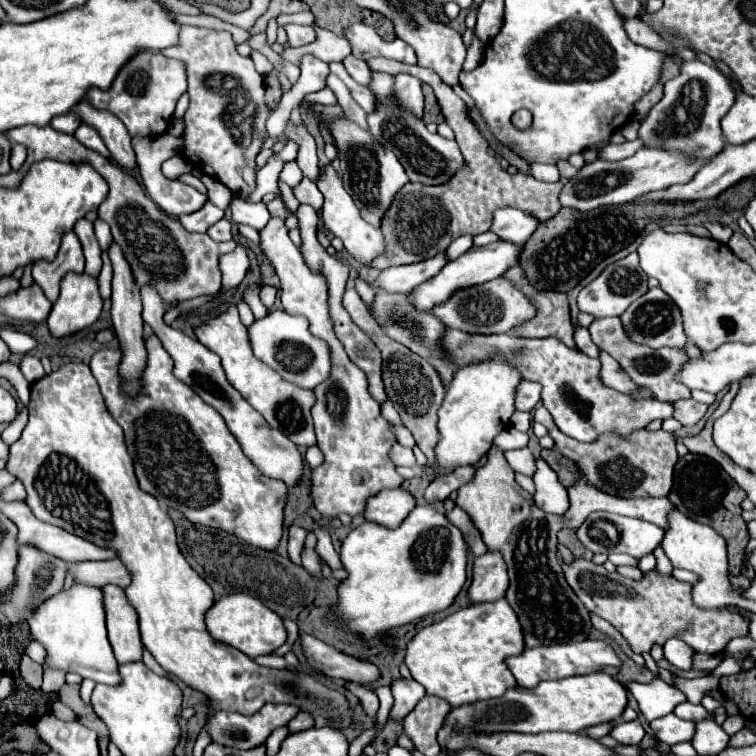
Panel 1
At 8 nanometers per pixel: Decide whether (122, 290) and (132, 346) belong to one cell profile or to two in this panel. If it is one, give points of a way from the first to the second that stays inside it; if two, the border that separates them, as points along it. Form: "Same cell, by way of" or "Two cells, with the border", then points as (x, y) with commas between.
Same cell, by way of (128, 318)

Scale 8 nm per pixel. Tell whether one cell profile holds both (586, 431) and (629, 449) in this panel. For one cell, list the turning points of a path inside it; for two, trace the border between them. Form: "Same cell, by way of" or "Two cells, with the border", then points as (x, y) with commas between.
Two cells, with the border (541, 403), (551, 413), (557, 428), (563, 434), (582, 443), (596, 442), (604, 435), (615, 435), (620, 439), (626, 440), (637, 430), (645, 429)

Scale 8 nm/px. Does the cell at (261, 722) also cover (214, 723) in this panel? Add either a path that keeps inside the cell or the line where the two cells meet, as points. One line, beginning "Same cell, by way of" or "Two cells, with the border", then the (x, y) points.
Same cell, by way of (237, 728)

